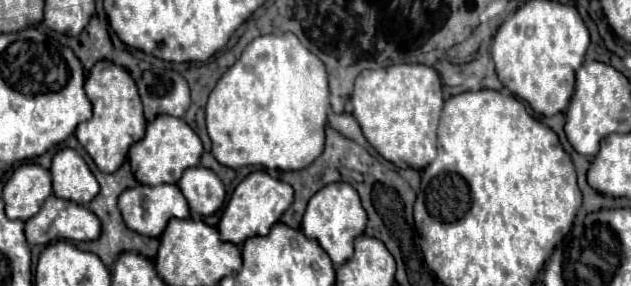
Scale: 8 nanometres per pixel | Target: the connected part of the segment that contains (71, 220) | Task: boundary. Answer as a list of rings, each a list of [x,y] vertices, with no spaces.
[[[52,195],[42,209],[26,221],[24,231],[30,245],[50,245],[58,239],[94,241],[100,233],[100,221],[86,207]]]

